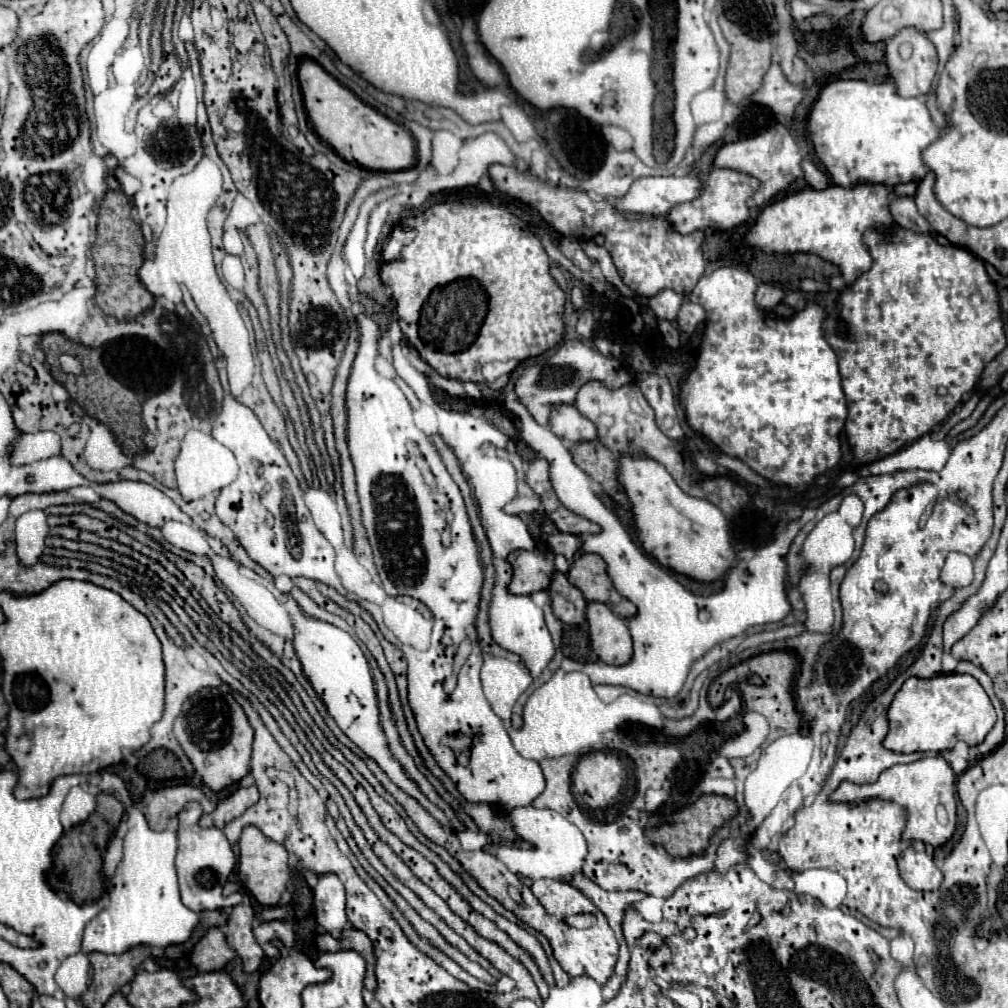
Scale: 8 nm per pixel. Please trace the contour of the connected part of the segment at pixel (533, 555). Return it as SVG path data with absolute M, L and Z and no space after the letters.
M515 550L507 556L507 562L513 568L513 578L507 586L509 594L533 594L543 590L551 582L551 574L555 572L551 560L537 552Z

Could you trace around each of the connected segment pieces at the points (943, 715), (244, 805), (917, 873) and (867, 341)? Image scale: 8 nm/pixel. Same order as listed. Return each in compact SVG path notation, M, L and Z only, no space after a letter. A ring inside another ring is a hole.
M939 674L935 678L909 678L897 692L889 710L889 734L883 746L893 752L945 752L963 740L969 746L983 742L995 724L995 710L981 688L969 674Z
M255 786L251 788L237 788L227 800L223 800L211 814L203 814L199 824L203 828L223 828L227 822L239 818L249 806L253 806L259 800L259 792Z
M913 848L903 850L899 856L899 874L905 884L913 890L937 890L943 874L935 868L933 858L927 852L915 852Z
M893 224L889 230L869 228L863 236L863 244L867 246L867 250L873 258L873 266L869 272L861 274L849 288L843 290L843 294L839 296L837 316L827 318L825 326L823 326L827 342L831 344L835 354L839 356L839 374L841 374L843 392L847 396L847 410L849 410L849 416L845 422L845 434L847 434L847 442L851 436L851 450L855 454L857 464L869 464L873 460L887 456L887 454L895 454L903 446L929 434L937 424L941 424L961 404L963 394L969 394L975 388L975 382L979 380L985 364L989 364L1007 344L1005 332L1003 332L1003 322L1001 322L1001 312L999 312L997 288L991 282L991 278L987 278L985 266L977 256L973 256L971 252L967 252L965 248L959 248L959 246L939 244L931 234L917 234L917 232L905 230L897 224ZM939 386L947 388L947 396L937 396Z

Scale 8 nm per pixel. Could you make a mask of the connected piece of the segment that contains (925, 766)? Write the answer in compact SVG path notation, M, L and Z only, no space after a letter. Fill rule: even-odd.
M927 756L911 764L897 764L885 770L873 784L841 782L839 788L829 796L831 802L861 804L871 798L889 800L899 804L907 814L907 824L901 840L921 840L929 846L943 846L955 832L957 824L957 802L955 802L955 772L943 756Z

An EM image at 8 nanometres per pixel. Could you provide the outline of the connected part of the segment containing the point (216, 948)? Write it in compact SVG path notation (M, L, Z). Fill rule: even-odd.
M211 928L193 948L191 962L199 972L223 970L225 964L235 956L235 952L227 946L225 936L219 928Z

